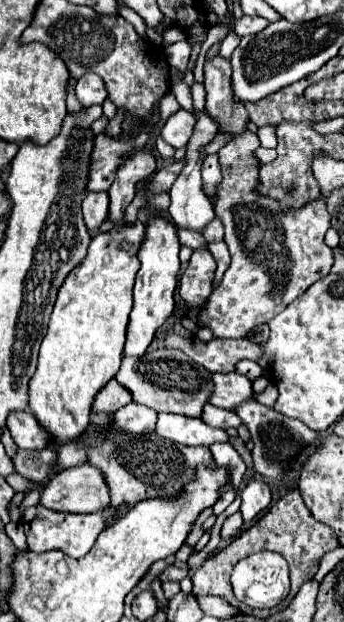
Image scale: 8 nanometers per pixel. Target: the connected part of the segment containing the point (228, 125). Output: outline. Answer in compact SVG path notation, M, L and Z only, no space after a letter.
M217 54L205 58L205 90L207 102L205 108L213 118L219 120L221 132L239 134L247 124L247 110L243 104L235 104L231 96L231 66Z

